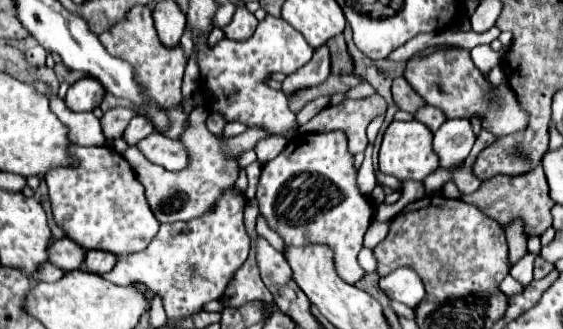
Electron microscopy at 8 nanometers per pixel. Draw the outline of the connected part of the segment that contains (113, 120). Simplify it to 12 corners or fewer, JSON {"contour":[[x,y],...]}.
{"contour":[[112,108],[102,116],[104,136],[120,138],[134,112]]}

